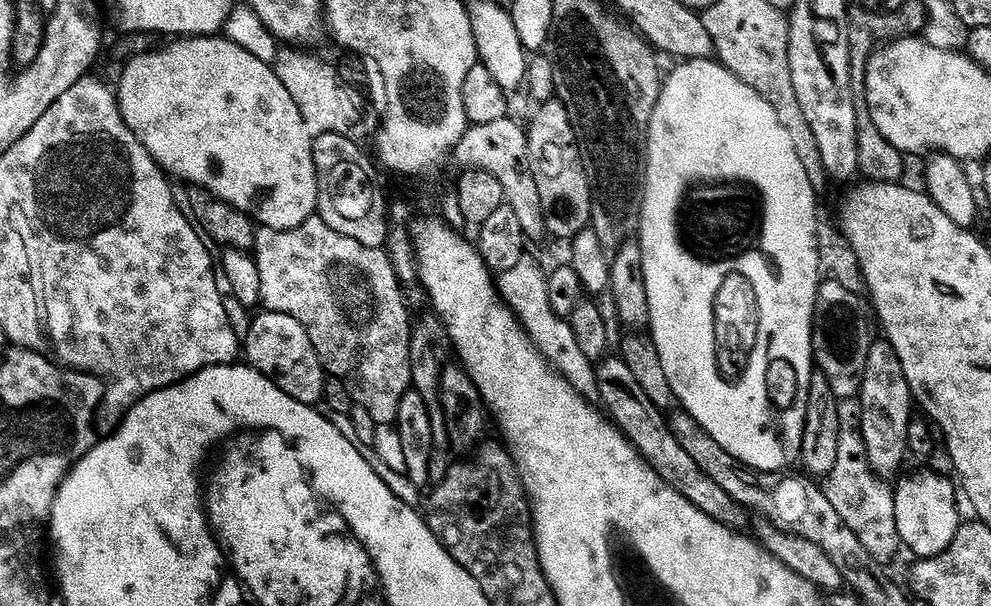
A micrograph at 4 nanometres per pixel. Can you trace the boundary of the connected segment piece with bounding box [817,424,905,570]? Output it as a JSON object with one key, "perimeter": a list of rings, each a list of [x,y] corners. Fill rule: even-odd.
{"perimeter":[[[844,424],[838,427],[836,457],[837,461],[836,464],[832,464],[831,474],[844,474],[854,484],[858,480],[858,490],[832,490],[832,478],[829,478],[828,486],[823,486],[826,483],[826,476],[824,476],[817,480],[821,492],[832,502],[832,506],[842,518],[846,528],[852,530],[858,542],[866,547],[876,569],[884,570],[884,568],[894,567],[898,562],[900,552],[905,551],[896,525],[894,494],[885,481],[879,479],[871,470],[865,442],[859,431],[847,431]]]}

